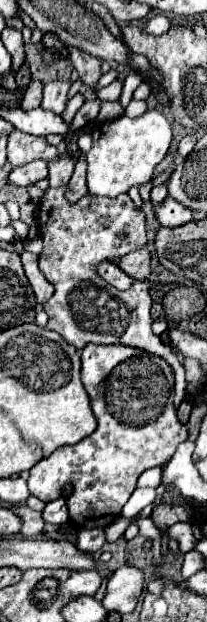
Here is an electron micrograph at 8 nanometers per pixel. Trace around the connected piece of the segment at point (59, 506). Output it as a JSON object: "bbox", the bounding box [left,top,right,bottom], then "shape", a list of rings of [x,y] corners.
{"bbox":[43,499,69,525],"shape":[[[55,499],[49,501],[43,509],[43,521],[45,523],[53,523],[53,525],[63,525],[69,521],[69,513],[67,513],[67,505],[65,499]]]}

